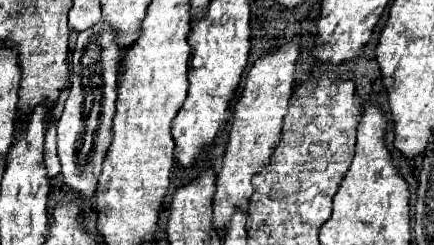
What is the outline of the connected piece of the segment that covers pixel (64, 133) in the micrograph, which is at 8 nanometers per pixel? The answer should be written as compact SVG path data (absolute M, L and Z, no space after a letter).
M100 19L90 29L78 35L72 59L70 59L70 95L66 99L64 113L58 121L58 157L62 163L64 183L84 195L92 197L96 191L98 175L102 171L102 161L106 157L106 149L112 141L112 117L116 103L116 83L118 83L118 67L122 51L116 51L116 31Z

